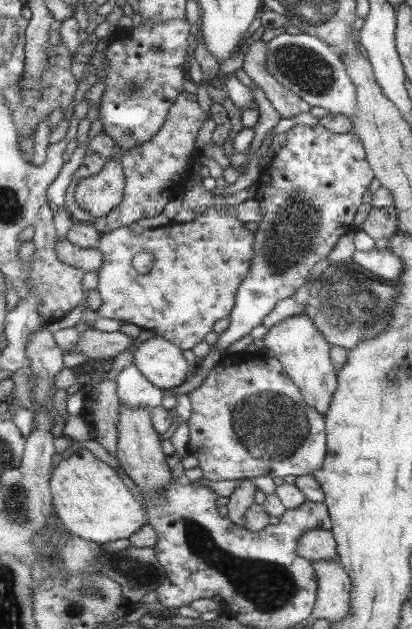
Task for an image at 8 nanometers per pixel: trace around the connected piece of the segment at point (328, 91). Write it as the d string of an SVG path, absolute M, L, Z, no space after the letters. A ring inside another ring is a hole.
M308 30L298 34L280 33L265 44L267 73L309 107L319 107L328 113L353 117L356 101L353 84L345 73L337 52L325 41L311 36Z

